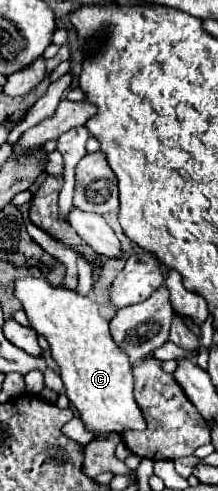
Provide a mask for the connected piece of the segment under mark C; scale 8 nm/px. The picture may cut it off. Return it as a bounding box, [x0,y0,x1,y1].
[16,278,146,438]

